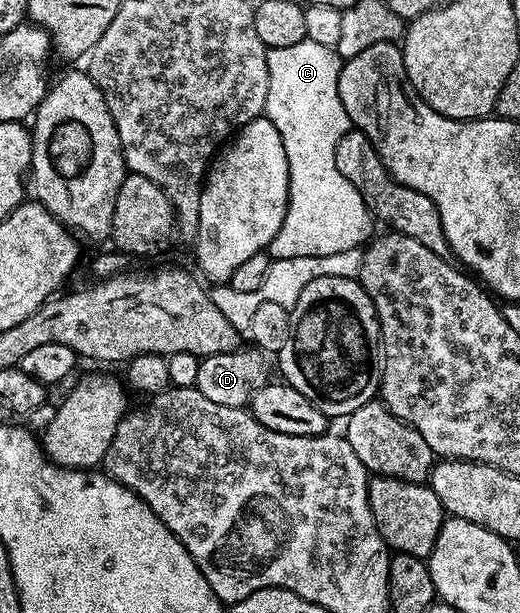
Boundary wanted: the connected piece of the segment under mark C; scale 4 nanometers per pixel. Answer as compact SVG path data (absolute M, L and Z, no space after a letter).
M305 37L287 46L269 47L266 52L266 63L269 80L264 114L280 132L290 169L290 199L286 219L283 220L283 226L272 243L273 257L327 258L345 256L349 250L354 250L357 246L365 247L375 233L375 219L362 193L344 176L340 176L334 159L336 145L352 128L347 110L338 96L340 57L337 50Z

